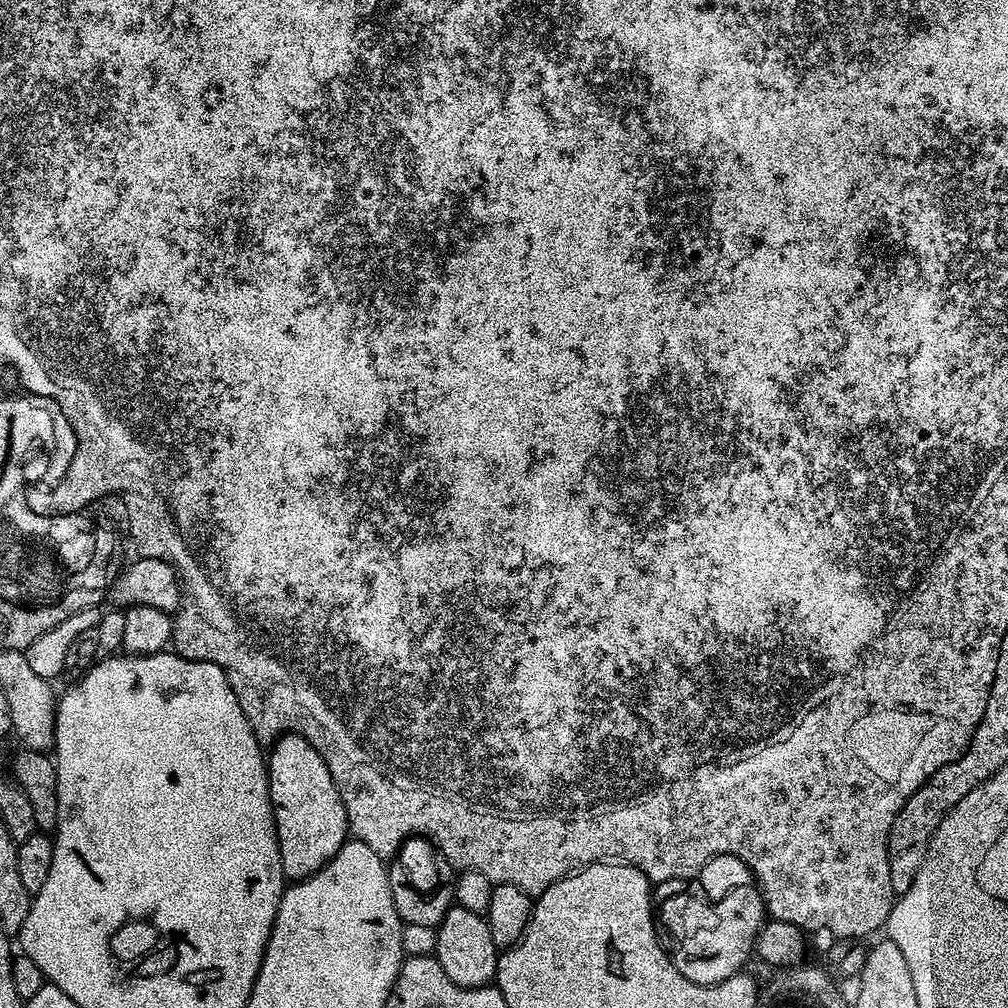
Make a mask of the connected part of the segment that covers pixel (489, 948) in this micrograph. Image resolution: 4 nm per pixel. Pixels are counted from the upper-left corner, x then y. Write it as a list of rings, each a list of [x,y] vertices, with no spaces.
[[[459,906],[449,908],[436,931],[436,961],[442,966],[446,978],[463,988],[483,988],[496,979],[498,949],[490,934],[487,919],[481,913]]]

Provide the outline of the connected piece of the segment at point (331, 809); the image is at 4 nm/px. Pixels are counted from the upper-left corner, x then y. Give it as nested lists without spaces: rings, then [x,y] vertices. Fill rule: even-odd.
[[[285,734],[270,751],[266,756],[268,797],[276,817],[282,870],[289,881],[304,880],[324,868],[349,839],[348,815],[322,754],[306,738]]]

